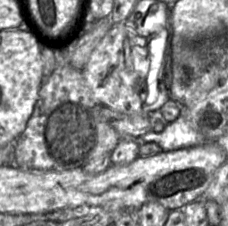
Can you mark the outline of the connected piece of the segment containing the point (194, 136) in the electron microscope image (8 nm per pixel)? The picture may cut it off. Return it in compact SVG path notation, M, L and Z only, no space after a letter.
M183 108L181 116L167 124L161 133L150 131L140 138L132 139L139 140L139 145L141 143L156 143L163 152L194 147L208 142L200 132L190 125Z

